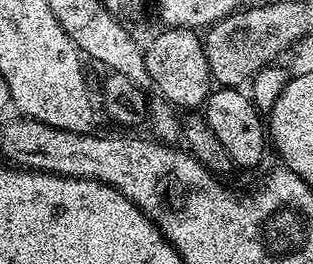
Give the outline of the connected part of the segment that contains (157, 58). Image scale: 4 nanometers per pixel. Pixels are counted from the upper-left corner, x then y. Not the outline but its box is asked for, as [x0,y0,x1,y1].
[144,28,211,108]

